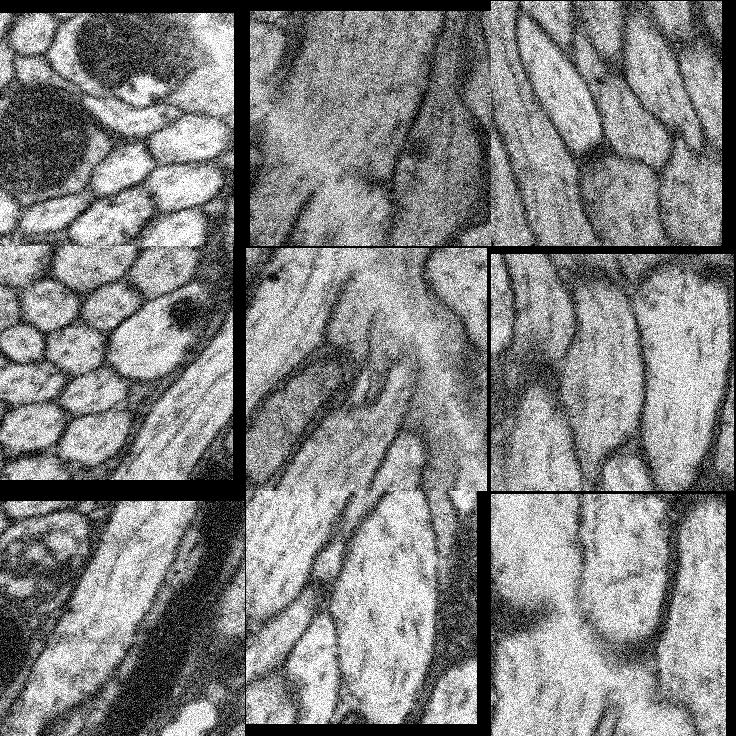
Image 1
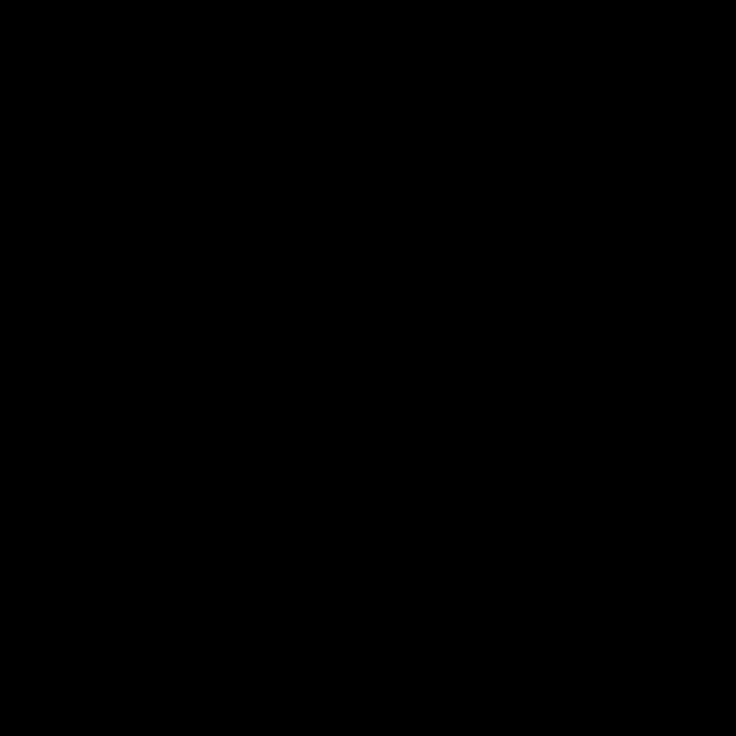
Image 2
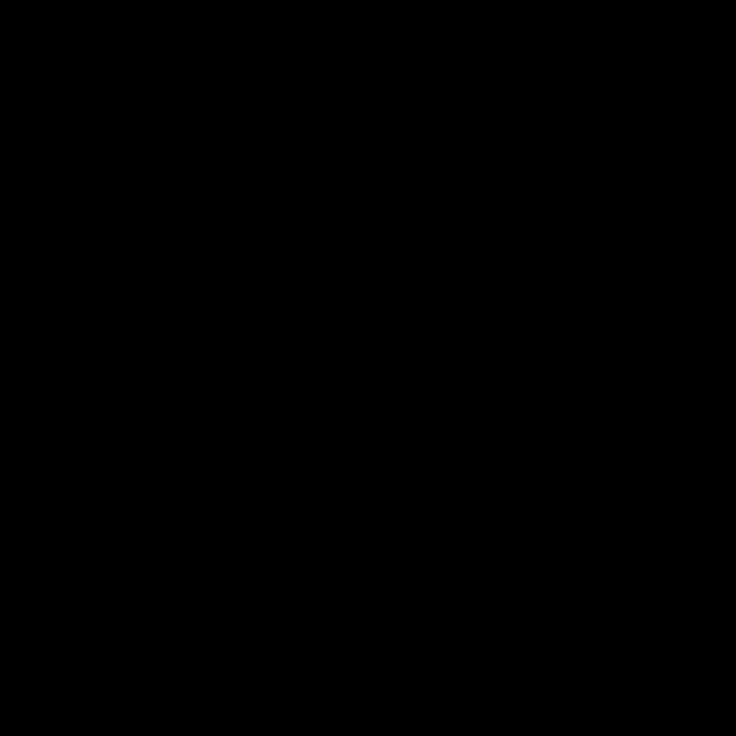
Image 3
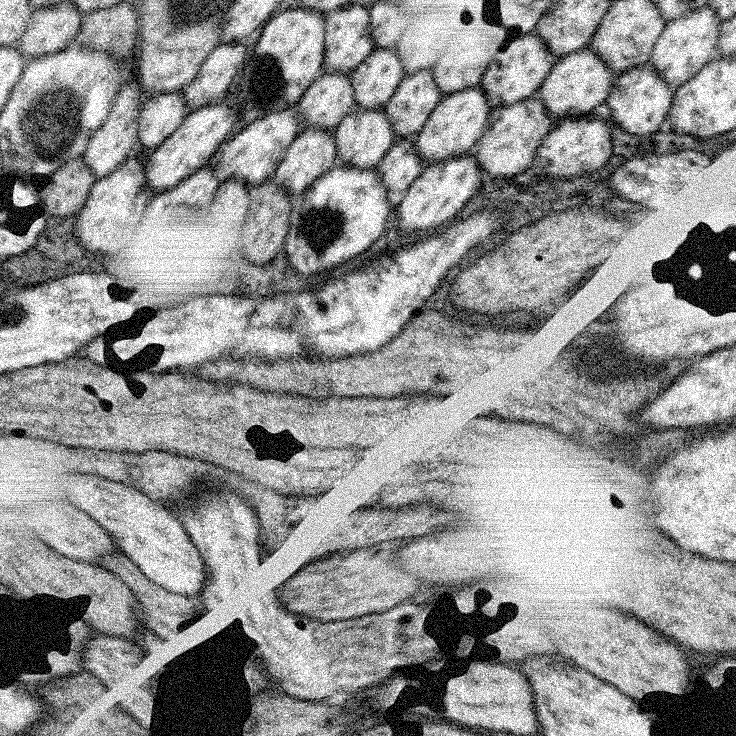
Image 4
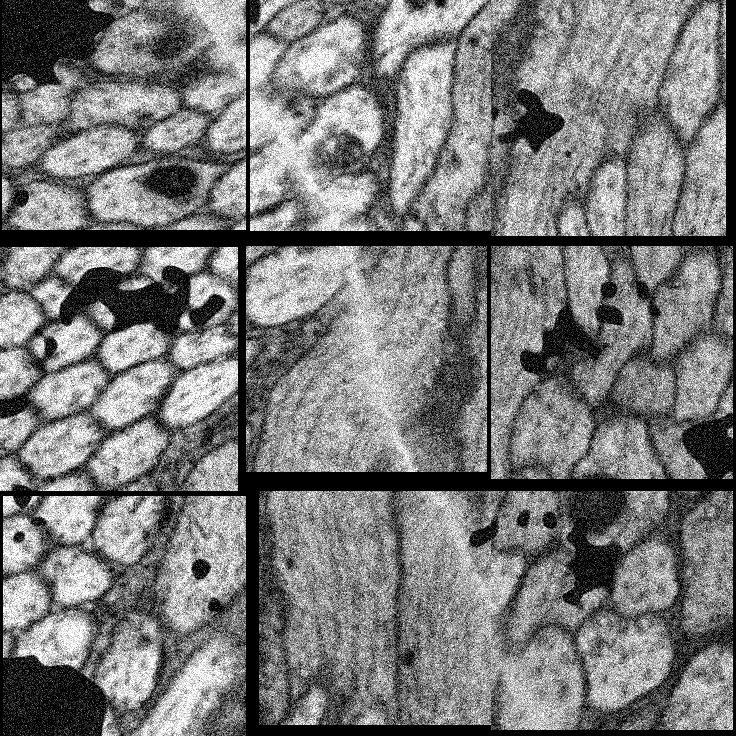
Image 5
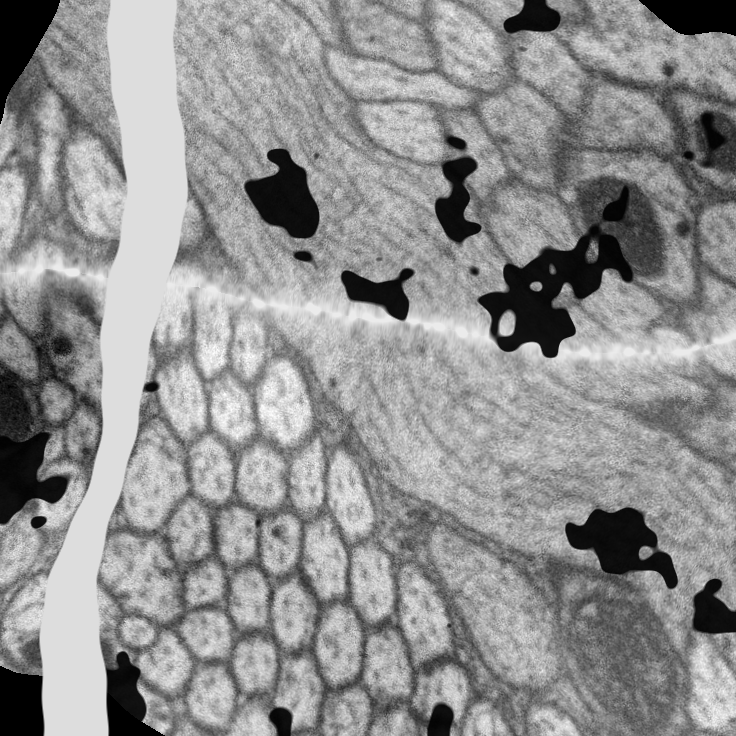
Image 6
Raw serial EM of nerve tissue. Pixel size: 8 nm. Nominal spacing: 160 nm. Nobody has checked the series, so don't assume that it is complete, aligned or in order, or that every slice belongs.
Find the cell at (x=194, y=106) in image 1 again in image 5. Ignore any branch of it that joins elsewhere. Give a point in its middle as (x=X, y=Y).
(x=296, y=21)

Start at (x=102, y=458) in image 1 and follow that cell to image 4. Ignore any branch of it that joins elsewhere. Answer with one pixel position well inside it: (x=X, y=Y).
(x=433, y=199)

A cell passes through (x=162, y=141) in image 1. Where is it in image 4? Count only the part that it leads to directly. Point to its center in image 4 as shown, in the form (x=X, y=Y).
(x=107, y=224)

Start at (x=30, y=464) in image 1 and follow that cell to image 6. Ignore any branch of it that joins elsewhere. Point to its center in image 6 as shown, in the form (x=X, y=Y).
(x=372, y=580)

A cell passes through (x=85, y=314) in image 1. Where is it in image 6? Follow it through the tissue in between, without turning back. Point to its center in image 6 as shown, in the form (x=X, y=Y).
(x=233, y=416)

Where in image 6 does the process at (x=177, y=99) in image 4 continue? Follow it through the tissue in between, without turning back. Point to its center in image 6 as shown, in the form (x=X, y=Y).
(x=58, y=400)

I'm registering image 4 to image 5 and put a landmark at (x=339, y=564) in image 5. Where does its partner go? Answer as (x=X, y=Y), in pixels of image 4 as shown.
(x=606, y=399)

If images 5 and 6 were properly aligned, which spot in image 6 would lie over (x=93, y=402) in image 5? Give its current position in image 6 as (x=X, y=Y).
(x=314, y=623)

